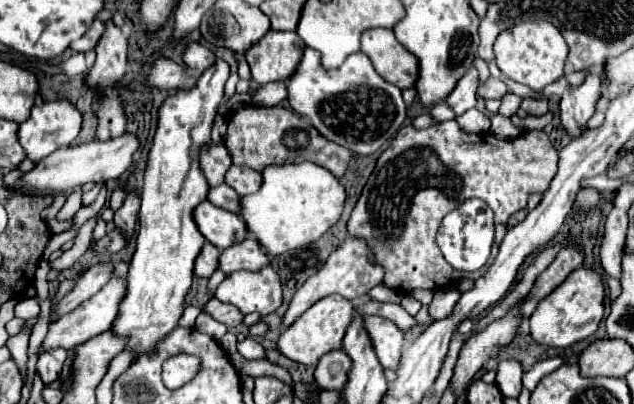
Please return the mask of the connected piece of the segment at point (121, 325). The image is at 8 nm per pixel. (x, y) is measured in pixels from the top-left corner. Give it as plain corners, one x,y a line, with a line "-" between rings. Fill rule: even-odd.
217,59
199,75
195,87
175,91
159,107
157,131
147,153
139,235
127,275
127,297
113,323
117,335
129,337
125,349
135,351
135,357
151,353
155,345
177,327
183,313
185,295
189,293
193,279
195,257
205,243
205,237
193,221
193,211
209,193
209,183
199,167
199,157
193,157
193,153
201,153
211,143
211,129
217,107
225,97
229,71
229,63

